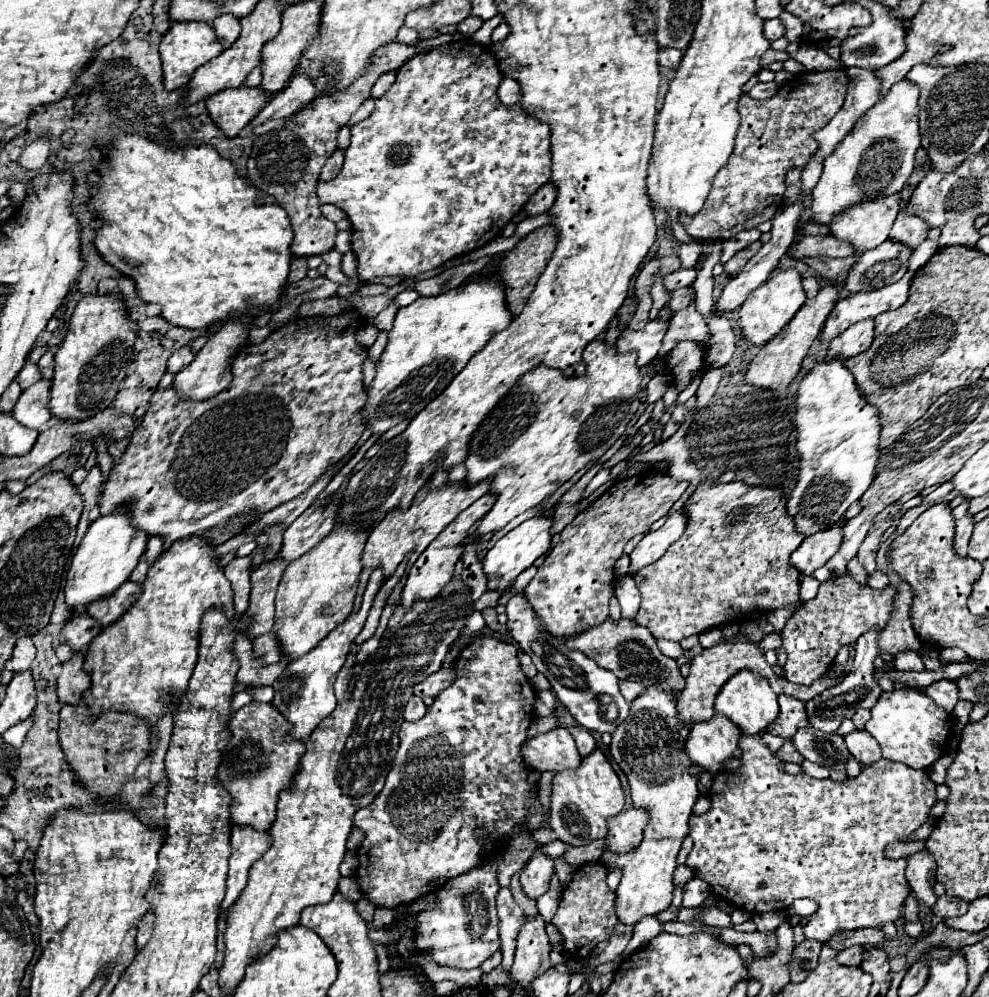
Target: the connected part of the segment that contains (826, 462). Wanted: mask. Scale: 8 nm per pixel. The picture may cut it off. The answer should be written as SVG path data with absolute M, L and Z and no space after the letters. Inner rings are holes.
M824 360L800 382L796 432L802 474L788 500L788 514L794 518L800 534L812 536L836 524L848 506L872 484L880 458L878 408L868 404L840 360Z

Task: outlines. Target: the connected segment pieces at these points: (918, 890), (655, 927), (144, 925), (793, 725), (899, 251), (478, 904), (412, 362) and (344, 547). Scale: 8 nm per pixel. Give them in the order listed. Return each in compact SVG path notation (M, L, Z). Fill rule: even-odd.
M920 850L912 856L906 858L908 860L908 866L906 866L906 880L912 888L912 892L916 894L916 898L920 898L928 908L934 906L936 902L936 896L932 892L932 886L934 886L934 872L936 872L936 864L934 864L934 858L926 852L926 850Z
M656 916L644 918L642 922L638 922L638 924L634 926L634 936L632 936L630 944L626 946L626 950L624 950L624 954L622 954L620 958L626 958L626 956L634 954L636 950L644 948L644 946L646 946L654 936L658 936L660 932L662 932L662 924L658 922Z
M148 912L142 920L140 920L140 926L138 926L138 940L136 940L136 946L138 948L144 948L152 936L152 928L154 928L154 912Z
M780 694L778 704L780 704L780 714L774 720L774 724L770 724L770 728L766 728L766 732L770 732L772 736L790 738L790 736L794 736L794 732L798 728L808 726L806 708L804 708L804 704L800 700Z
M892 240L882 242L870 252L864 252L858 256L854 268L850 270L850 276L846 278L844 288L848 294L844 296L878 290L898 282L908 270L910 254L910 248L904 248L904 244L896 244Z
M492 860L462 876L456 876L454 880L450 880L450 884L444 884L438 890L436 902L428 904L416 916L418 928L412 932L416 950L428 952L432 960L440 966L466 970L478 968L500 948L498 916L494 904L498 890L498 864Z
M492 276L478 282L468 282L460 288L452 288L436 296L420 296L410 306L400 308L394 320L394 328L388 332L388 346L382 354L382 360L376 364L376 378L368 388L368 404L364 408L366 426L372 428L374 434L386 432L402 420L414 418L422 408L426 408L428 402L440 396L448 388L450 380L462 372L470 356L480 352L496 332L508 328L508 324L514 320L514 316L508 312L504 296L504 284Z
M358 524L336 526L310 552L286 566L276 592L274 632L280 638L286 658L298 658L310 652L352 612L354 596L362 572L362 548L370 530Z

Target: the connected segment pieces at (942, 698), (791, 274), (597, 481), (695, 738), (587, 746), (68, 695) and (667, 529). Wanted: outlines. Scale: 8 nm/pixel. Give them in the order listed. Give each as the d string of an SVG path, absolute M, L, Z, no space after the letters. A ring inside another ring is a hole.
M940 680L940 682L934 682L926 688L926 694L938 704L942 706L946 712L952 712L952 708L956 706L958 702L958 688L956 688L956 682L952 680Z
M790 268L768 278L746 298L746 302L738 310L738 324L740 324L744 338L748 338L752 344L760 344L760 346L766 344L792 320L792 316L798 312L804 300L806 300L806 292L802 290L798 270Z
M602 469L600 470L593 479L589 482L587 487L585 488L581 500L588 497L592 494L596 489L602 486L610 479L610 469Z
M716 714L710 720L692 726L686 740L686 752L692 762L718 774L724 770L722 762L732 758L738 748L738 738L740 728L732 720L726 720L726 716Z
M568 728L568 732L576 740L576 748L578 748L580 756L588 756L596 748L596 740L592 738L592 734L588 730L584 730L584 728Z
M74 654L68 662L62 664L62 672L58 676L58 698L62 704L80 704L82 692L90 686L90 676L82 668L84 654Z
M678 510L676 514L666 518L666 524L658 530L648 532L638 546L630 552L630 574L634 576L638 570L642 570L644 566L656 562L686 530L686 516L682 510Z

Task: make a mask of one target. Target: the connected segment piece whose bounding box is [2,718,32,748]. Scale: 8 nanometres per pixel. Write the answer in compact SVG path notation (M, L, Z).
M28 718L28 720L24 720L24 722L18 722L16 726L8 728L2 736L4 736L4 740L6 740L8 744L12 744L14 748L20 748L22 742L24 742L26 732L30 730L30 726L32 726L32 718Z

